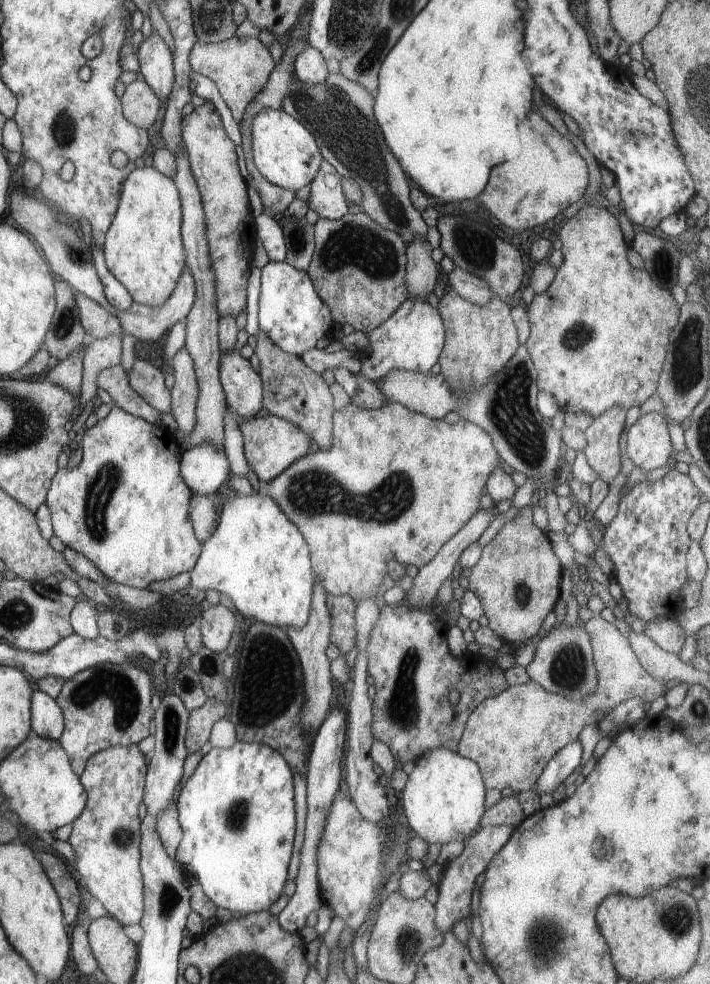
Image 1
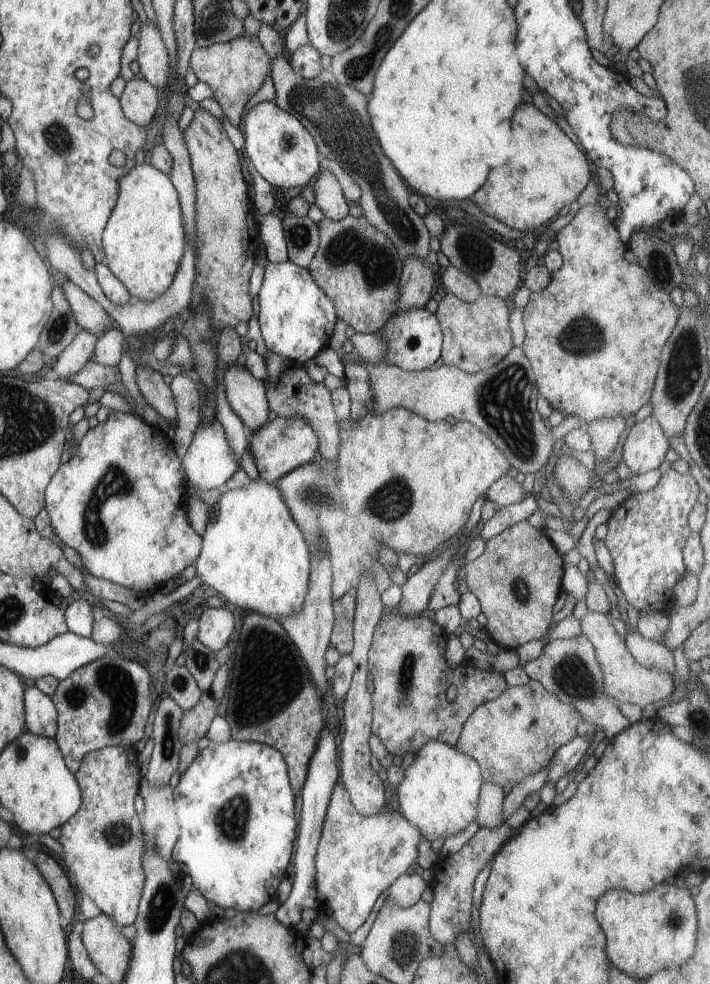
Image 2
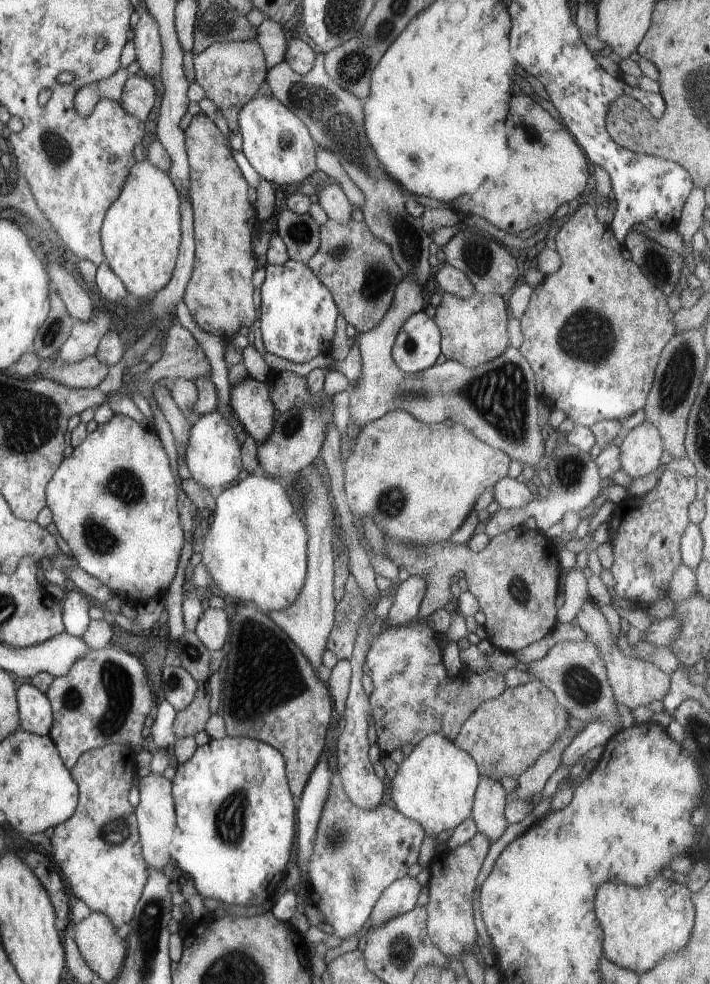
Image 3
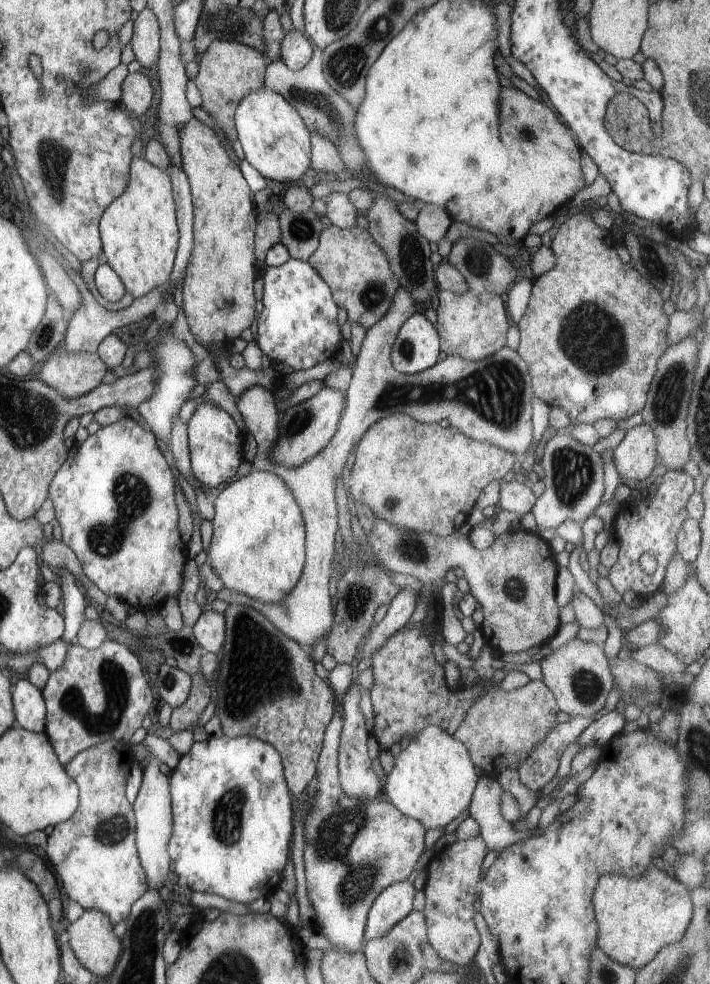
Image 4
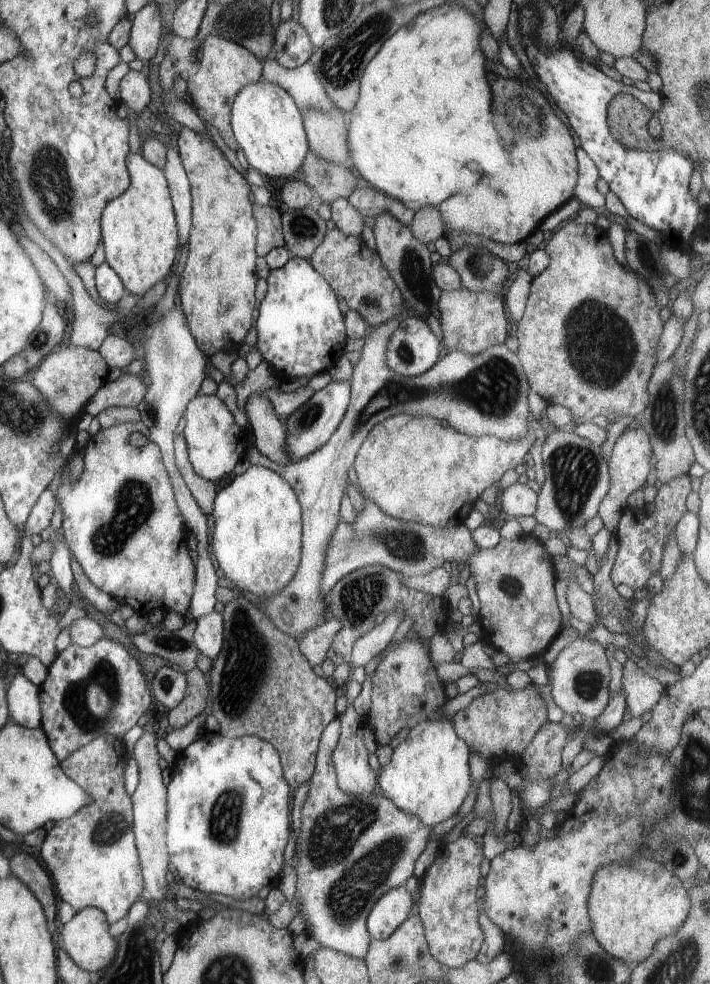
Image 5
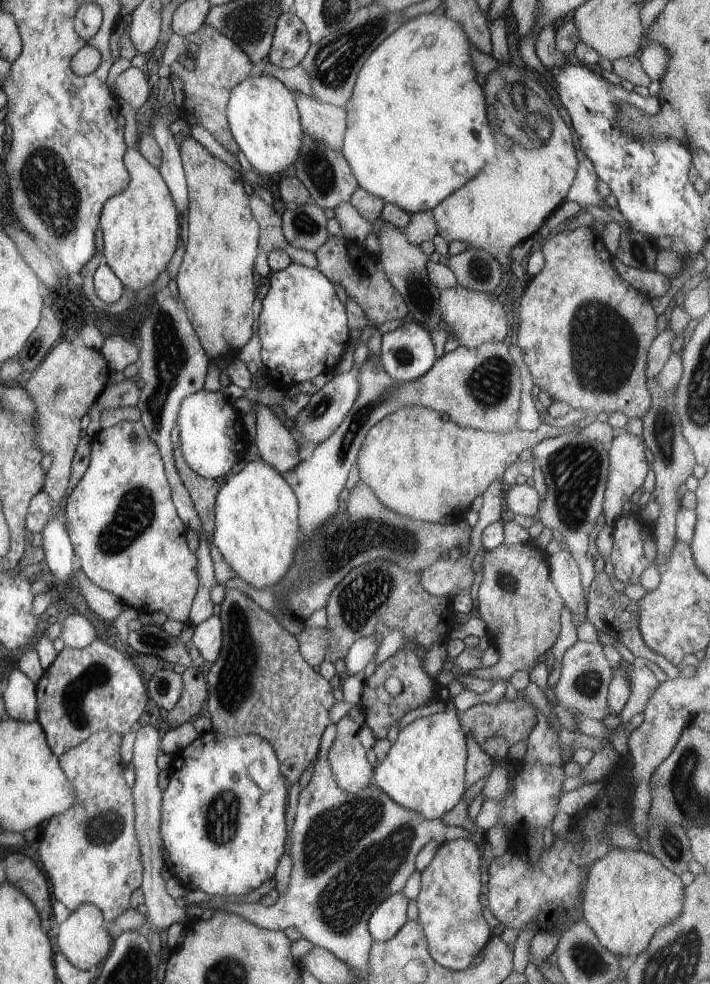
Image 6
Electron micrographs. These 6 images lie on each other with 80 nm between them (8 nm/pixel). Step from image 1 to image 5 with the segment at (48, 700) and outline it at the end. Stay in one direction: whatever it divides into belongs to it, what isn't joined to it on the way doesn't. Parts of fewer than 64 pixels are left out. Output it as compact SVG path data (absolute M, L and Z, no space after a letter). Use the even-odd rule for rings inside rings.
M22 673L16 674L6 690L9 721L28 729L40 728L39 691Z

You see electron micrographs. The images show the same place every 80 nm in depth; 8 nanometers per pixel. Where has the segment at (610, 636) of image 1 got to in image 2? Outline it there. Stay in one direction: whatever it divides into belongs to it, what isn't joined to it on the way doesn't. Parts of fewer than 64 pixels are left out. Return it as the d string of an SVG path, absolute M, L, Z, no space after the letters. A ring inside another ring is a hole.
M587 611L579 622L580 632L593 645L595 660L603 673L602 689L607 697L615 699L619 704L629 702L640 707L661 700L661 698L669 697L673 691L673 676L641 666L627 650L624 640L619 639L605 614ZM529 679L521 686L507 687L495 698L477 706L463 723L455 747L479 765L483 783L493 783L502 787L509 782L515 786L527 775L545 767L552 754L576 735L575 726L579 722L583 722L582 716L573 706L557 700L557 697L548 693L539 682Z

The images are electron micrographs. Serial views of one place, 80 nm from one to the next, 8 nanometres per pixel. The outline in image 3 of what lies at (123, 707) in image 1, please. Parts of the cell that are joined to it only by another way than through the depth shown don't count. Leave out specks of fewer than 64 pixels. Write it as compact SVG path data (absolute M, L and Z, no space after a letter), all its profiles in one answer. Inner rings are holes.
M110 645L96 651L89 650L84 657L77 659L63 676L53 679L44 695L52 710L52 725L48 735L67 770L72 769L77 757L89 749L113 743L134 749L140 746L143 721L153 703L145 668L133 655Z

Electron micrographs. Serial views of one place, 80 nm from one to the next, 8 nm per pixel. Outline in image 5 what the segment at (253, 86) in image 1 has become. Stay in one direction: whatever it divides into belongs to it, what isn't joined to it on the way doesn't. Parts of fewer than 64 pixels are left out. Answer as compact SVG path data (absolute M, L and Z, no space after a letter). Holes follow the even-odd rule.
M208 34L204 41L199 43L194 66L191 76L186 80L186 90L191 96L189 106L201 120L215 126L223 142L231 150L236 150L238 144L230 125L230 108L242 86L261 80L262 63L254 54L237 43L215 34Z

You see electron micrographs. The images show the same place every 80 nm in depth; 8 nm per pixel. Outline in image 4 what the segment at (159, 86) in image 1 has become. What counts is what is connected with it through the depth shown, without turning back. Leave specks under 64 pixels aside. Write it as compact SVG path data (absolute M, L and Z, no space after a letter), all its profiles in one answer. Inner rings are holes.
M143 7L133 21L132 35L128 42L136 60L143 68L155 66L160 51L158 22L154 12Z

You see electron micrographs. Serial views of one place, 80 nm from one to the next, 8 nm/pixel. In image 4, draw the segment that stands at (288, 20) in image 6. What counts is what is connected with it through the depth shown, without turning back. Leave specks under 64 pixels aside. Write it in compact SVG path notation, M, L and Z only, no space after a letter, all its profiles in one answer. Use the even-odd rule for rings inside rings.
M299 31L287 32L280 42L280 59L290 71L303 68L311 58L313 44Z

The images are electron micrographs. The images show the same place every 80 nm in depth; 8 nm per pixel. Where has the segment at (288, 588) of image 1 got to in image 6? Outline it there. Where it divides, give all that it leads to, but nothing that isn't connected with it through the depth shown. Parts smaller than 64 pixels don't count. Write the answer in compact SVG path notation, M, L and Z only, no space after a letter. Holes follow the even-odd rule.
M263 460L249 461L236 474L227 474L214 500L211 542L235 577L256 589L277 586L288 572L300 542L298 500L291 487Z

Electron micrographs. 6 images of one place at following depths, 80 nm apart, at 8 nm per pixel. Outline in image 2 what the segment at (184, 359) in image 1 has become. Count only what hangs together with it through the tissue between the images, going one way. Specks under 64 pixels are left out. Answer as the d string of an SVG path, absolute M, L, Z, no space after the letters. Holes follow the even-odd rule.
M185 373L174 376L168 387L176 408L176 424L171 441L180 462L200 424L201 394L197 385Z

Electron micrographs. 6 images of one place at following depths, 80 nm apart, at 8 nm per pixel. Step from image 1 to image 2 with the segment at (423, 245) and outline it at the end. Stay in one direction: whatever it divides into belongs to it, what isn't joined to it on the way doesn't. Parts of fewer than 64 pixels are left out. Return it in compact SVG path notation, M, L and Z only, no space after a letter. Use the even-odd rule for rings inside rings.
M413 255L402 260L402 271L398 280L398 310L424 307L433 288L433 272L426 260Z

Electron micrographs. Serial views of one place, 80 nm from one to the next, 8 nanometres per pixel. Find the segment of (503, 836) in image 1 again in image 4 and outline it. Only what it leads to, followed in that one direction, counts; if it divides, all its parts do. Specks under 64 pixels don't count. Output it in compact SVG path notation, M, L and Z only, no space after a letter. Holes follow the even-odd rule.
M478 834L465 840L457 839L450 845L439 845L425 866L426 880L422 888L425 904L422 913L427 940L439 958L462 967L473 964L474 954L480 945L473 907L478 894L479 866L486 852L486 844Z

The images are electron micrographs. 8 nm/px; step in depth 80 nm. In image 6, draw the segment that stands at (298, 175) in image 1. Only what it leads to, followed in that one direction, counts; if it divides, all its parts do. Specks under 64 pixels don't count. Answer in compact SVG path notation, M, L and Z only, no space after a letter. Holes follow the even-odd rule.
M248 76L230 90L226 104L226 119L238 150L243 152L255 172L265 174L290 173L300 153L302 128L295 97L276 78Z

